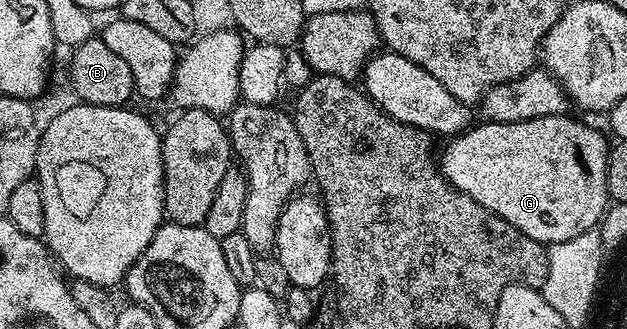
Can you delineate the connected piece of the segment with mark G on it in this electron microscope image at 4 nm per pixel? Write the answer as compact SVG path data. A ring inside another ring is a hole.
M565 113L520 123L487 120L453 135L440 150L440 169L460 192L543 244L595 229L608 209L607 135Z

